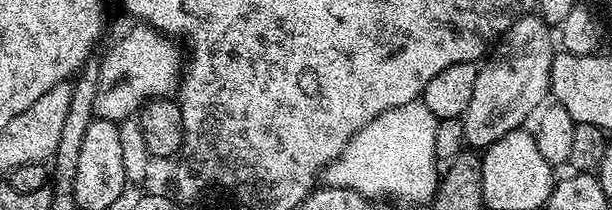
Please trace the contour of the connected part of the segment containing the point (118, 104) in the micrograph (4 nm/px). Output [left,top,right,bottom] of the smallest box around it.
[93,24,183,122]

